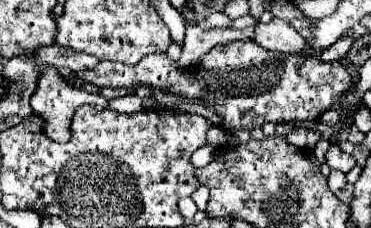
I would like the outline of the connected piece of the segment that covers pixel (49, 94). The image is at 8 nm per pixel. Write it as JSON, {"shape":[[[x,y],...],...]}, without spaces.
{"shape":[[[48,66],[48,68],[42,70],[42,78],[38,80],[38,88],[32,94],[30,106],[32,106],[32,112],[44,120],[44,132],[46,132],[46,136],[50,140],[60,142],[60,144],[66,144],[72,138],[70,136],[70,124],[72,124],[74,110],[84,104],[92,106],[99,104],[102,107],[108,108],[108,101],[107,98],[100,94],[88,93],[86,90],[82,90],[82,88],[74,88],[70,84],[64,84],[64,80],[56,72],[56,68],[54,66]]]}

